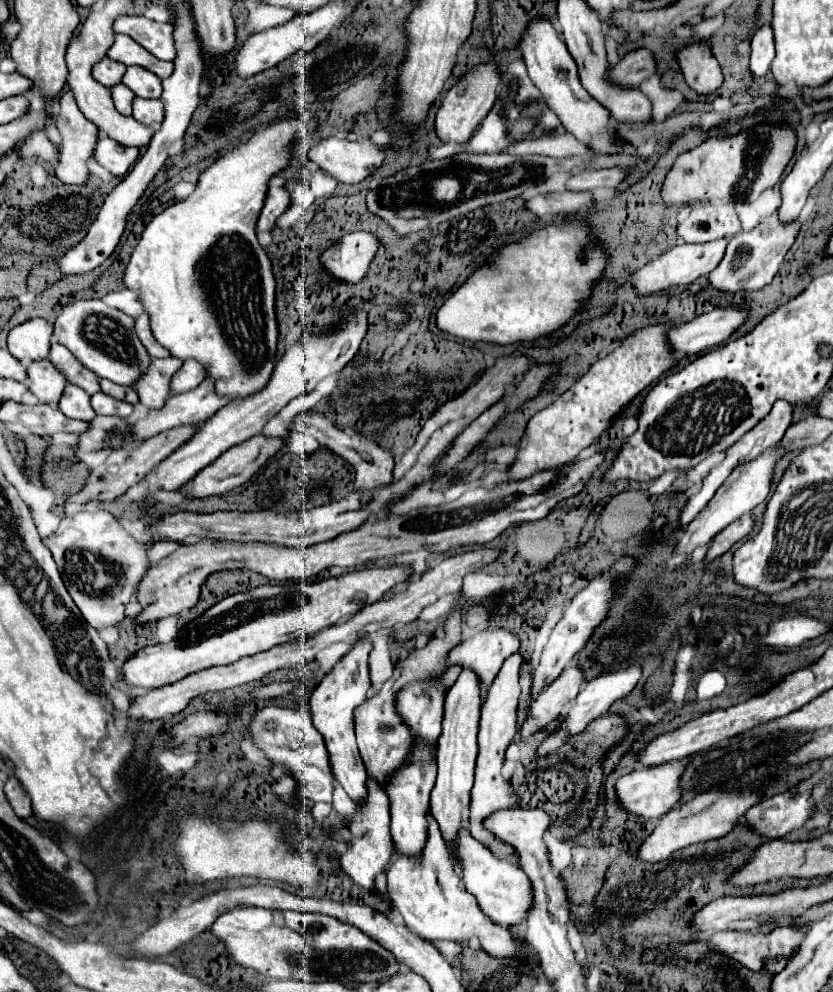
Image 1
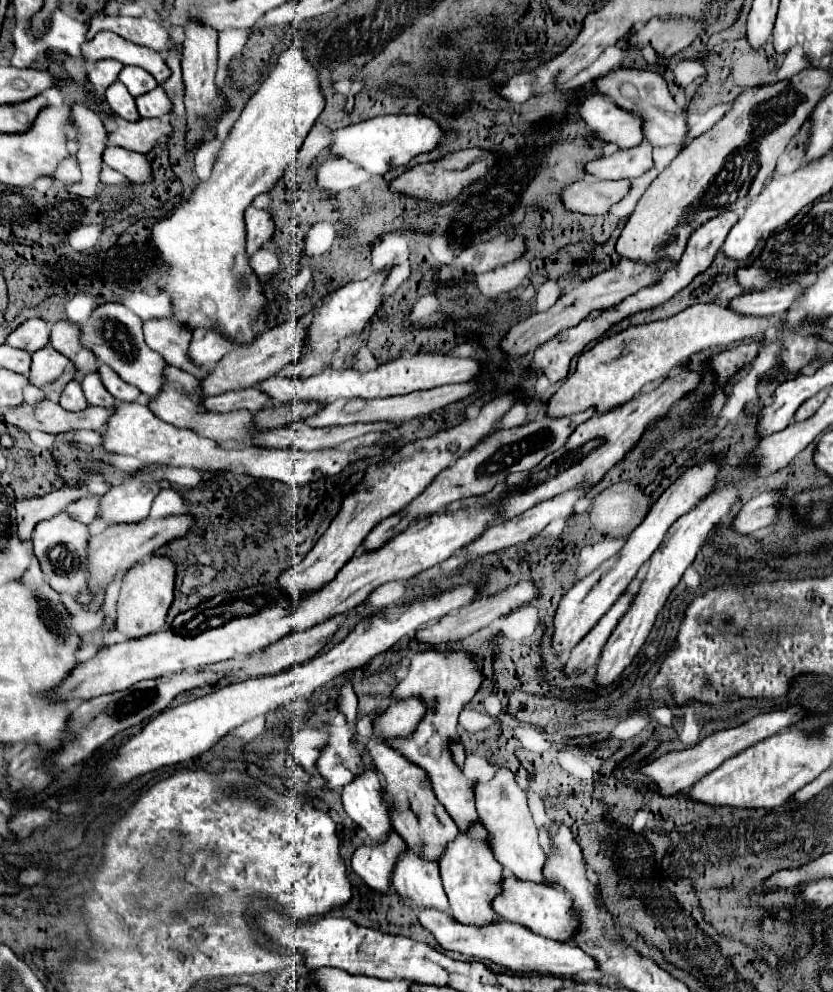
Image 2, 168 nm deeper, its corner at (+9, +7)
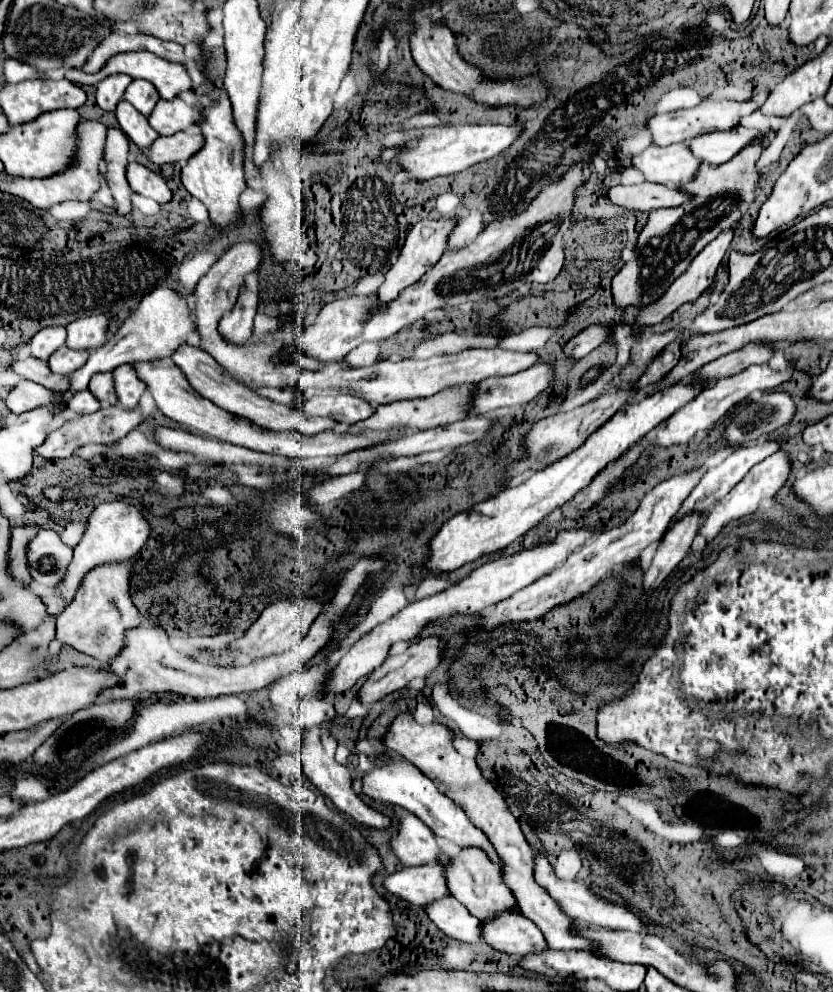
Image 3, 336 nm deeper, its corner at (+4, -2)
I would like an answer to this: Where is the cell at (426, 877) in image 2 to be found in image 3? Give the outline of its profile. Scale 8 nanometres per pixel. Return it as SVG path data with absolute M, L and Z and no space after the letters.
M444 896L424 906L428 918L450 938L460 942L480 942L480 922L452 896Z

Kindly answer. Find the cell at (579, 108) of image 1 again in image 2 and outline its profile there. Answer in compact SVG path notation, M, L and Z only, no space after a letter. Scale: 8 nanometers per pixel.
M587 95L581 107L581 119L597 131L597 137L607 143L617 143L619 147L639 145L643 135L643 117L635 111L621 109L603 95Z

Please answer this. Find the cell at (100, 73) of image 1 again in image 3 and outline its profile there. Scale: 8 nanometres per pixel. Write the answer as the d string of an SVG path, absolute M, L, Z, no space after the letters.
M112 74L112 76L104 78L102 82L98 82L98 86L96 86L98 106L104 110L114 110L130 82L132 82L132 78L126 74Z

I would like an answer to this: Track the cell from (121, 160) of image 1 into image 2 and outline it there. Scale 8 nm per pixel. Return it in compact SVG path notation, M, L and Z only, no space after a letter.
M107 147L103 153L105 165L123 173L131 183L151 183L153 173L145 155L135 151L125 151L121 147Z

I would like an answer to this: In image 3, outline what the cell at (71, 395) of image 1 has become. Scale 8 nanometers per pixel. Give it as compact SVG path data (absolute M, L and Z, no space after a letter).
M90 390L76 392L76 396L68 402L68 410L74 412L74 414L92 414L100 408L102 408L102 404L92 396Z

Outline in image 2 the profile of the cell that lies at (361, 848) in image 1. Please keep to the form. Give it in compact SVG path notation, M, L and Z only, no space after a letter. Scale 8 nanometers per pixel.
M391 833L387 843L377 847L359 847L351 859L351 867L371 889L385 893L391 887L391 871L395 869L395 859L403 851L403 839L399 839L397 833Z

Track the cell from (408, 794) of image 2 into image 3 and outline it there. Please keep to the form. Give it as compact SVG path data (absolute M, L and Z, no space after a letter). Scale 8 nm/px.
M476 846L462 848L456 856L450 856L448 862L440 862L440 866L444 868L446 886L448 886L450 894L460 904L464 904L472 916L484 920L488 916L496 916L504 908L516 906L512 892L500 878L500 868L492 860L488 860L488 856L482 848L476 848Z

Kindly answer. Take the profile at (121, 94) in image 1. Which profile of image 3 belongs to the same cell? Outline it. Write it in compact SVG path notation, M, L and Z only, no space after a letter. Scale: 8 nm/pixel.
M120 100L120 104L116 106L116 118L120 122L122 132L140 148L148 148L150 140L154 140L158 136L158 132L154 132L146 120L144 114L140 114L132 104L128 104L126 100Z

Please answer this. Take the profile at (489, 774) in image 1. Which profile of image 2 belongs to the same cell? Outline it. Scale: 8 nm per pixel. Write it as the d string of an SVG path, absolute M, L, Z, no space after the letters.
M499 769L491 781L477 783L475 801L477 801L477 813L481 817L481 823L491 833L491 839L493 839L491 849L495 853L495 859L505 867L505 871L513 873L515 877L523 881L533 881L533 883L555 887L549 879L543 877L545 853L537 841L537 827L535 827L533 815L527 805L527 795L517 785L513 773L509 769Z

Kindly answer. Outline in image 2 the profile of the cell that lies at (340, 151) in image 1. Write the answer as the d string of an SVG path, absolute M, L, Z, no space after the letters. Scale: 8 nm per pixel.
M383 115L335 131L331 151L361 165L369 173L385 175L391 167L409 165L411 159L435 151L445 137L449 137L449 131L441 129L441 125L427 115Z

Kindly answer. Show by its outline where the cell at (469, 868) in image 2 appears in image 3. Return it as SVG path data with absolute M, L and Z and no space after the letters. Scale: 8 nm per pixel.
M508 908L490 920L482 920L482 940L498 952L510 956L524 956L546 948L542 932L520 910Z

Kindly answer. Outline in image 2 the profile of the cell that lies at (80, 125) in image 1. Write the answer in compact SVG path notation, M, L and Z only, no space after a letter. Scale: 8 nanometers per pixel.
M73 105L73 123L79 129L79 151L77 163L81 167L81 183L69 185L69 191L79 197L97 199L99 195L99 173L103 165L103 151L107 147L107 131L101 117L85 105Z

